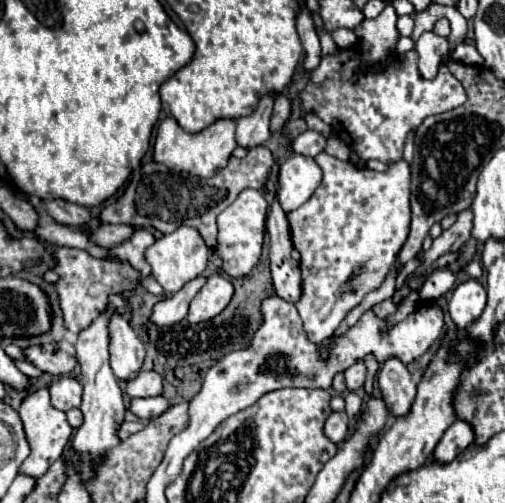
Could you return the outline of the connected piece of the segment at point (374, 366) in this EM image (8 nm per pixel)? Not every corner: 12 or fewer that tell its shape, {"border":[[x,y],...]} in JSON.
{"border":[[366,356],[364,364],[368,368],[364,388],[370,394],[380,362],[374,356]]}

